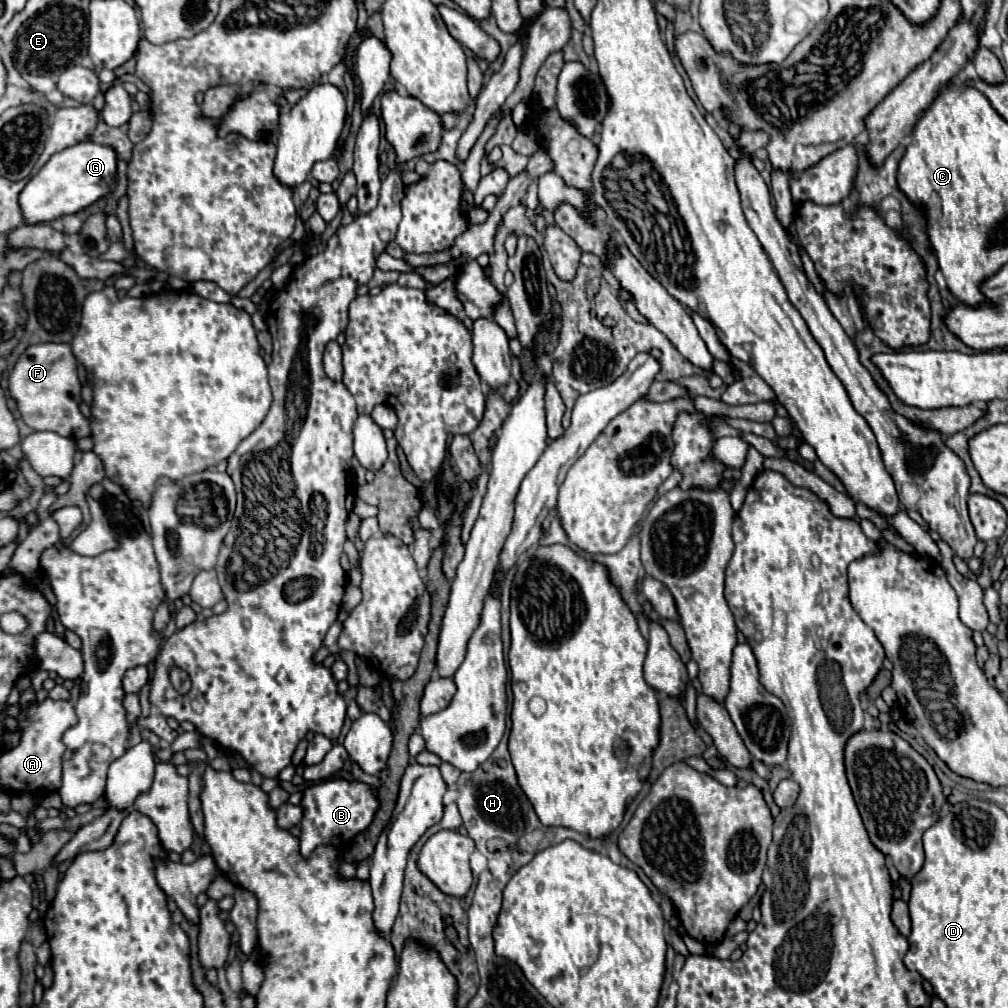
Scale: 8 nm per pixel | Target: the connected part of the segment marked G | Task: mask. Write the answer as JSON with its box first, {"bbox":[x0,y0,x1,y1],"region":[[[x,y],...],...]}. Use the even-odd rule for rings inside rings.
{"bbox":[19,139,117,223],"region":[[[85,139],[69,149],[55,153],[47,165],[29,179],[25,189],[19,195],[19,203],[27,223],[53,221],[61,215],[79,213],[85,207],[93,205],[99,197],[109,195],[115,189],[117,181],[117,153],[109,145],[95,143]]]}

